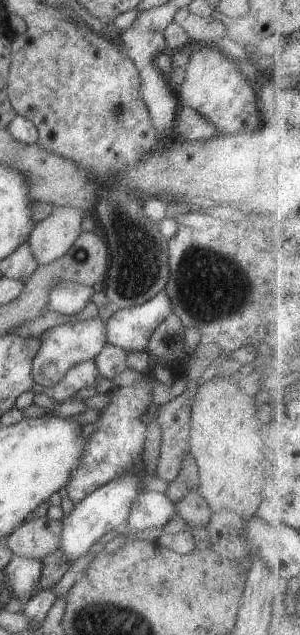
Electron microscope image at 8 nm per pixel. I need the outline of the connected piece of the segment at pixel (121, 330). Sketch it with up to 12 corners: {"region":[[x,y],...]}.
{"region":[[166,290],[144,304],[115,309],[108,345],[144,351],[173,313]]}

